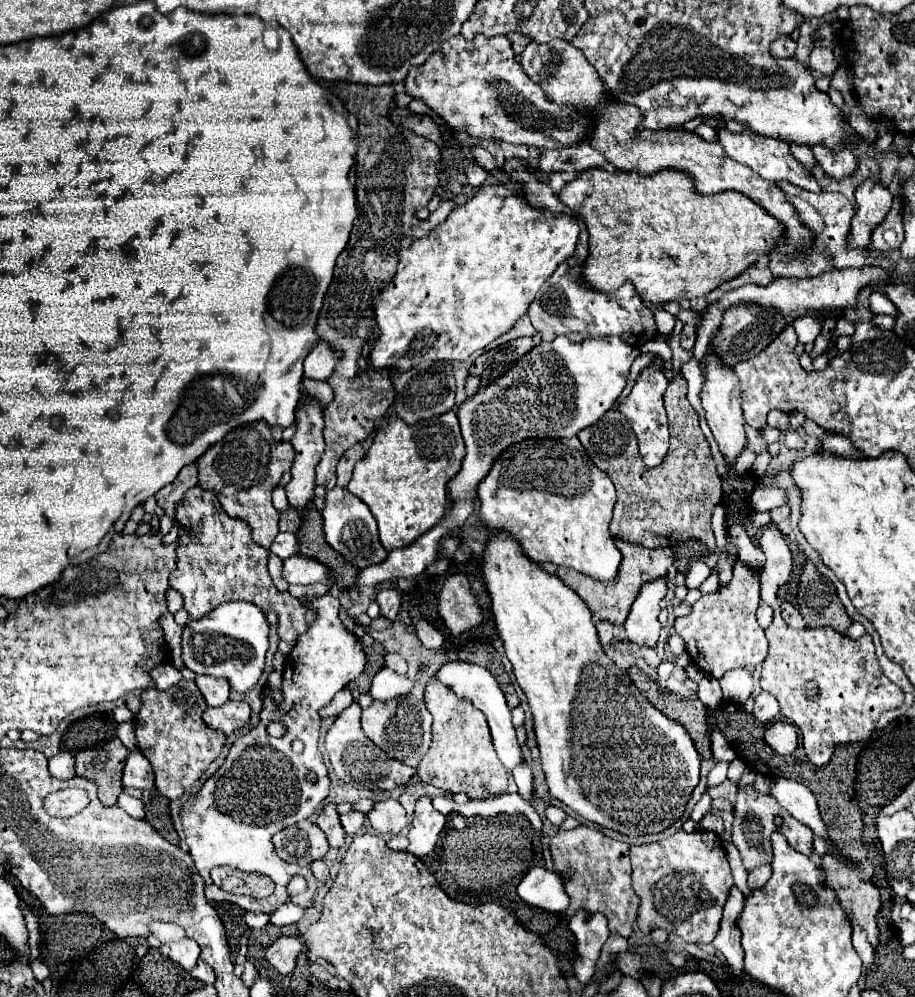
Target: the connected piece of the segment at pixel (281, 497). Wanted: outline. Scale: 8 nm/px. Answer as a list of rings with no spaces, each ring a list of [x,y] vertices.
[[[276,486],[276,490],[274,490],[274,494],[272,494],[272,504],[274,504],[274,508],[276,510],[288,510],[288,498],[286,498],[286,494],[284,494],[284,488],[282,486]]]

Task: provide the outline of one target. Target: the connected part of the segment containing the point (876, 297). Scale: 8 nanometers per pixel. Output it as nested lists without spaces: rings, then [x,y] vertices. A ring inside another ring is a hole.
[[[874,290],[874,294],[870,296],[870,310],[874,314],[890,314],[890,316],[898,316],[896,306],[886,298],[886,294],[882,290]]]

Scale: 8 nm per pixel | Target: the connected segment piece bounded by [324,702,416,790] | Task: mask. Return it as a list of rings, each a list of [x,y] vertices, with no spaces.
[[[352,702],[342,714],[336,716],[334,724],[330,726],[328,734],[326,734],[326,752],[330,756],[330,764],[332,770],[336,772],[336,776],[356,788],[368,788],[368,790],[394,790],[404,786],[414,774],[416,770],[410,766],[402,766],[398,760],[388,758],[386,754],[382,754],[382,750],[378,746],[374,746],[366,734],[360,728],[360,704]]]

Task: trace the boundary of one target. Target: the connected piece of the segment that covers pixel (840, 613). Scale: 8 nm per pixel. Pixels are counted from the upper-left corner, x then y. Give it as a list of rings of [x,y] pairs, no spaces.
[[[812,562],[804,564],[798,588],[798,610],[806,620],[806,626],[830,626],[838,632],[846,632],[852,624],[846,614],[834,584],[824,578]]]

